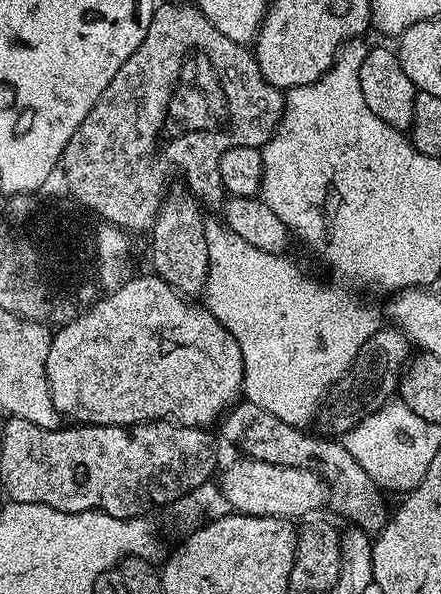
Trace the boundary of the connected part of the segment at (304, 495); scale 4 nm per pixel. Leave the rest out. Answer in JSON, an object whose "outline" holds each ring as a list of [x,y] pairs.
{"outline":[[[249,457],[238,460],[222,475],[222,495],[227,508],[240,515],[278,515],[282,519],[298,521],[301,515],[314,511],[328,499],[328,488],[317,471],[268,465]]]}

